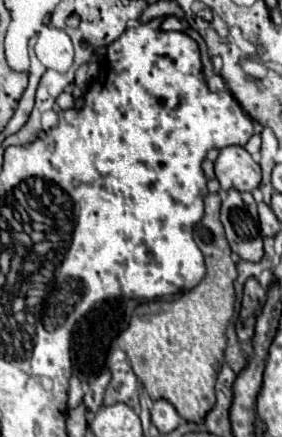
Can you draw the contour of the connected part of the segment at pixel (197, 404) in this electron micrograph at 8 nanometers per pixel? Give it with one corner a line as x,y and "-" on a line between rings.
209,193
205,197
205,215
199,221
195,229
195,243
201,249
205,257
205,267
207,273
201,279
199,285
195,285
191,291
183,293
183,297
171,299
171,301
151,301
139,305
127,329
117,337
117,347
127,353
129,365
133,367
135,375
143,383
145,391
149,397
155,399
167,399
177,413
185,421
203,421
205,413
213,407
215,403
215,379
217,371
223,363
223,349
225,349
225,327
233,315
233,303
235,303
235,291
233,291
233,281
237,279
237,269
235,263
231,261
231,249
223,233
223,225
219,221
219,205
221,205
221,195
219,193

